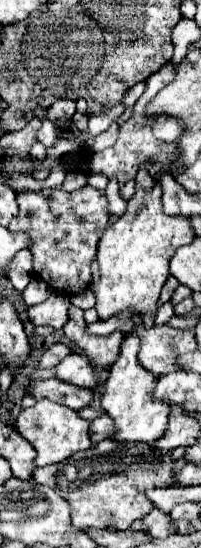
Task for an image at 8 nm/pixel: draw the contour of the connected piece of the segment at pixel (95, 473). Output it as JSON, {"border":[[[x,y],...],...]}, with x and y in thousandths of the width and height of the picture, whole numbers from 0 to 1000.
{"border":[[[517,803],[498,810],[468,810],[458,818],[388,825],[348,832],[338,839],[299,847],[259,847],[229,854],[189,854],[169,861],[169,880],[269,887],[269,894],[328,909],[358,923],[358,956],[378,964],[537,964],[567,960],[587,967],[627,967],[657,960],[657,953],[706,949],[766,923],[726,909],[736,891],[836,891],[866,887],[866,861],[856,861],[856,832],[846,825],[806,825],[776,814],[726,810],[597,810],[567,803]]]}

